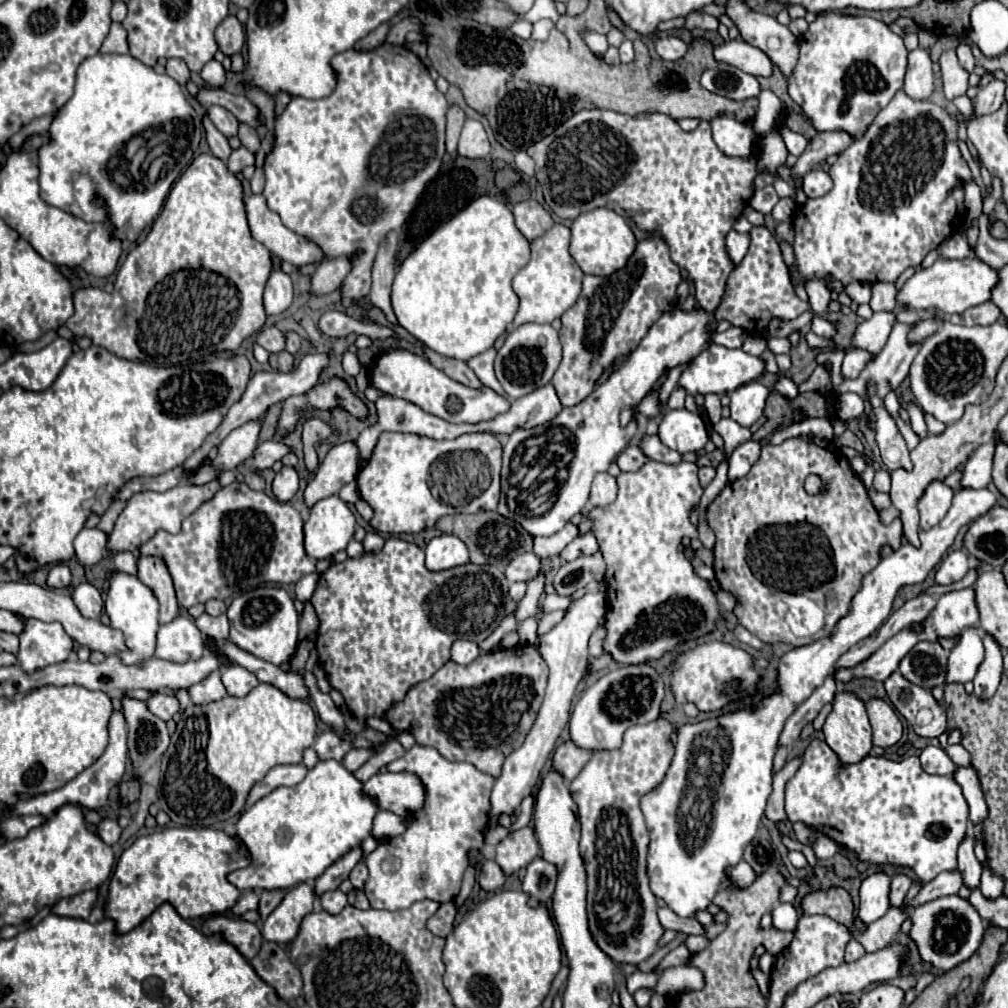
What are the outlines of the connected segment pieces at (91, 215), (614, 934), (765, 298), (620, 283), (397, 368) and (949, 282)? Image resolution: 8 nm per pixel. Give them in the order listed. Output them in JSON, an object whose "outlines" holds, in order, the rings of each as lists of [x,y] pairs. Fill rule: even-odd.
{"outlines":[[[[95,54],[79,66],[75,94],[59,110],[49,132],[51,144],[39,150],[41,198],[85,222],[101,222],[109,216],[115,226],[115,236],[133,242],[157,218],[171,184],[193,160],[203,126],[185,92],[171,76],[157,74],[129,54]],[[97,196],[105,198],[105,208],[91,204]]],[[[665,718],[631,726],[623,734],[621,748],[595,752],[581,774],[569,784],[569,792],[579,808],[579,852],[587,872],[589,930],[597,946],[615,964],[643,962],[659,948],[659,938],[665,932],[657,918],[657,898],[649,888],[649,834],[639,798],[663,782],[676,740],[676,727]]],[[[765,226],[751,228],[749,234],[751,246],[727,280],[725,296],[722,296],[721,306],[717,308],[717,320],[729,320],[733,326],[745,328],[745,332],[753,336],[761,336],[763,330],[765,336],[771,318],[793,320],[805,310],[809,310],[809,304],[797,298],[789,278],[789,268],[781,258],[781,250],[775,236]]],[[[649,236],[647,240],[639,242],[629,264],[623,270],[611,274],[609,278],[601,278],[601,276],[585,276],[583,278],[581,298],[561,316],[563,328],[559,332],[559,338],[563,344],[563,360],[553,376],[553,386],[555,386],[557,396],[563,406],[575,406],[581,400],[585,400],[595,390],[595,384],[603,376],[603,372],[609,370],[609,366],[617,358],[633,352],[637,348],[637,344],[641,342],[641,338],[647,334],[649,326],[663,312],[669,312],[677,306],[675,290],[677,290],[679,282],[681,282],[681,270],[671,260],[669,248],[663,242],[663,238],[659,238],[659,236]]],[[[389,350],[381,354],[373,364],[371,364],[371,382],[375,388],[389,396],[403,398],[421,410],[435,414],[447,422],[481,422],[481,420],[491,420],[501,412],[507,412],[511,402],[498,395],[495,390],[481,386],[481,388],[469,388],[465,384],[459,384],[451,380],[447,374],[443,374],[439,368],[431,366],[423,356],[407,352],[407,350]]],[[[939,258],[931,268],[917,270],[901,290],[897,290],[897,306],[907,306],[915,310],[935,310],[941,314],[957,314],[991,300],[991,288],[997,284],[997,270],[989,268],[979,258],[963,260],[943,260]]]]}

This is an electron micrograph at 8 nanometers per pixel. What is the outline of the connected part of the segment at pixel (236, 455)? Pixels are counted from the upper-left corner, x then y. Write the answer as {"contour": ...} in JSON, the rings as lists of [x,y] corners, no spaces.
{"contour":[[[249,420],[243,426],[239,426],[237,430],[231,430],[229,436],[221,442],[219,454],[213,460],[213,464],[203,466],[189,482],[193,482],[193,484],[205,484],[205,482],[213,480],[213,478],[217,478],[223,470],[237,468],[255,450],[255,446],[259,442],[261,426],[263,426],[261,420]]]}

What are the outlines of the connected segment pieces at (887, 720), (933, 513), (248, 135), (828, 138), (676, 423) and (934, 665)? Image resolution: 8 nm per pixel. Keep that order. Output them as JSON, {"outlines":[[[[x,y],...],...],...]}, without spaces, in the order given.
{"outlines":[[[[873,698],[867,702],[867,712],[869,712],[871,728],[873,728],[873,744],[881,746],[881,748],[899,744],[903,726],[901,726],[899,716],[893,710],[893,706],[887,704],[885,700]]],[[[931,482],[919,500],[921,530],[929,530],[929,528],[937,526],[945,518],[949,506],[951,506],[951,500],[953,500],[953,490],[947,484]]],[[[241,124],[237,136],[239,136],[241,144],[243,144],[247,150],[251,150],[251,152],[257,152],[257,150],[259,150],[259,136],[257,136],[257,132],[255,132],[253,126]]],[[[817,132],[817,136],[809,142],[807,150],[799,156],[799,160],[795,162],[793,168],[787,168],[783,164],[775,172],[760,173],[754,180],[754,190],[763,188],[767,184],[773,184],[775,178],[781,178],[785,182],[803,178],[807,172],[813,170],[815,164],[823,162],[831,154],[839,154],[851,142],[853,142],[851,136],[845,132]]],[[[685,408],[681,410],[667,410],[665,418],[659,426],[659,438],[671,450],[679,454],[685,452],[699,452],[707,444],[707,428],[699,414],[693,414]]],[[[919,642],[899,664],[899,672],[909,682],[933,690],[945,684],[947,652],[939,642]]]]}

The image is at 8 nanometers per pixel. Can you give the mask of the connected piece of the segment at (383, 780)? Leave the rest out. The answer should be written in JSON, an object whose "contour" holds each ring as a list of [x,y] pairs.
{"contour":[[[379,772],[365,782],[365,792],[377,800],[381,810],[391,810],[403,818],[425,804],[425,786],[417,774],[409,772]]]}

